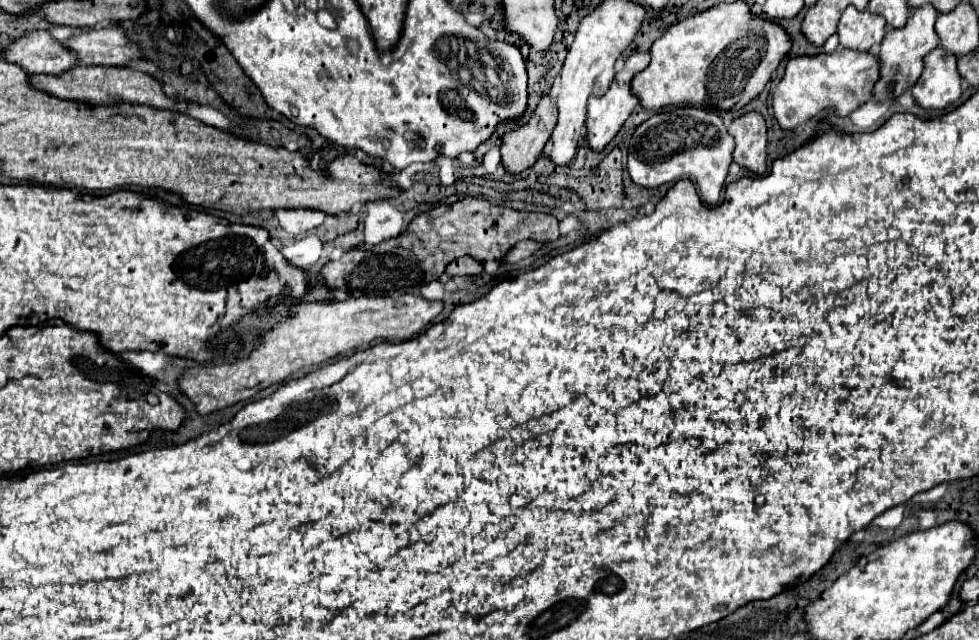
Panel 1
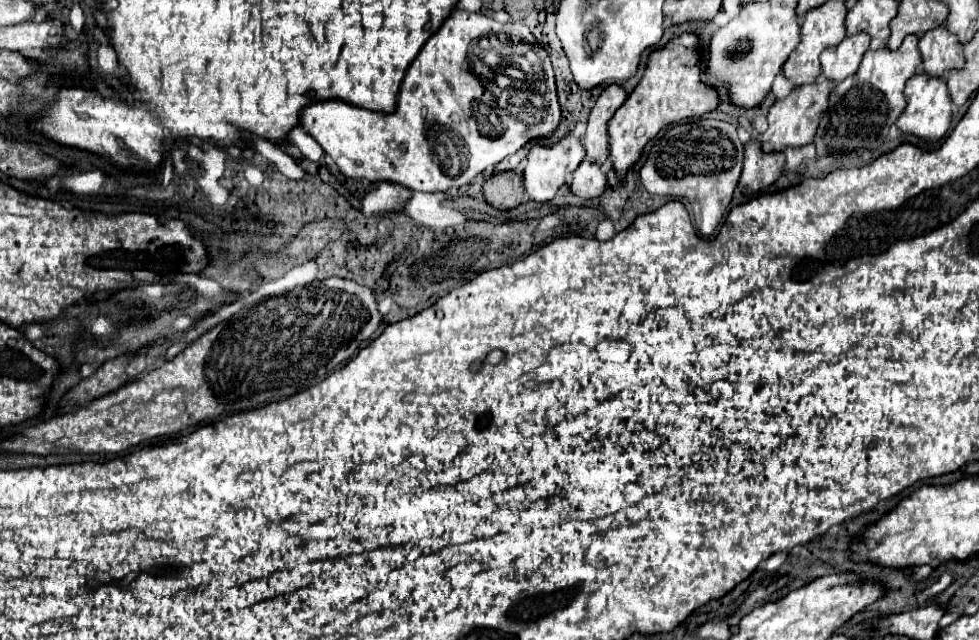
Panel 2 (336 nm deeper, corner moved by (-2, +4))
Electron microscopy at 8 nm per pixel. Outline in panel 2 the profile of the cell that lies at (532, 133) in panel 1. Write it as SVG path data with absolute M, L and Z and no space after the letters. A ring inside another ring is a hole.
M505 171L499 175L493 175L483 185L483 197L485 201L501 211L509 211L517 207L523 201L523 175L517 175L513 171Z

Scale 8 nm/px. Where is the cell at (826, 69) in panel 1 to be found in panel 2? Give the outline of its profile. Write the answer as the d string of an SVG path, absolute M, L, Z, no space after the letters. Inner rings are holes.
M823 81L823 83L813 83L807 87L799 87L793 89L785 99L777 101L767 115L769 127L767 131L759 137L761 149L763 153L773 153L773 151L785 151L789 147L803 147L809 145L811 139L815 137L819 119L823 117L823 111L827 109L827 93L829 93L829 83L831 81Z

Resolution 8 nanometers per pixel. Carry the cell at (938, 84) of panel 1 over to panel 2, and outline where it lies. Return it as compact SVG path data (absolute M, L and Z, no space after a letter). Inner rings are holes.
M917 73L905 85L907 107L897 119L897 129L905 135L915 135L917 139L937 143L945 137L951 127L951 99L947 95L947 85L943 79L927 79L927 75Z

